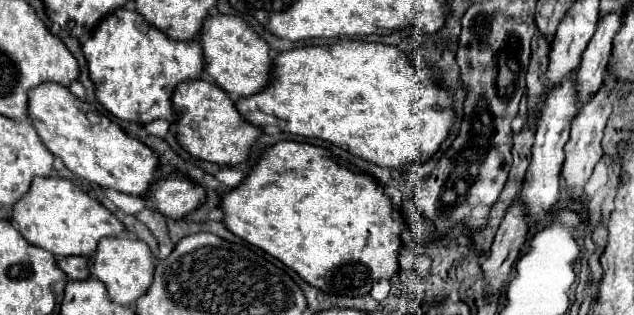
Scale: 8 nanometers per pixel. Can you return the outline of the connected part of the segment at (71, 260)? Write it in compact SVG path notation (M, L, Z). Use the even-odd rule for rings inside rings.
M58 257L58 267L66 273L68 279L88 279L88 259L86 257Z

